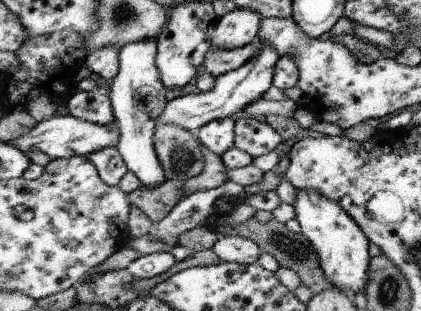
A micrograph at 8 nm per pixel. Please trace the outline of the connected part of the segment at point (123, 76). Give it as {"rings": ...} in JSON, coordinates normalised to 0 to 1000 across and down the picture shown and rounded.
{"rings":[[[368,125],[318,135],[297,145],[280,170],[280,235],[259,260],[254,305],[280,412],[280,453],[273,476],[295,514],[304,553],[347,605],[380,595],[392,576],[375,505],[368,492],[366,434],[368,383],[382,370],[392,338],[394,289],[380,267],[366,209],[371,177]]]}

